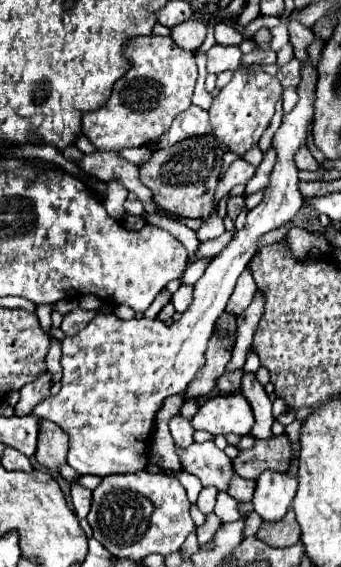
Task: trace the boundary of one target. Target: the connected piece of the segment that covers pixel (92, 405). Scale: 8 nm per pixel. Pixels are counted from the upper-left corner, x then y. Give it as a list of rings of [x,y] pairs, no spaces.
[[[316,39],[310,47],[308,47],[308,55],[312,57],[312,65],[302,67],[302,81],[298,85],[298,95],[300,101],[296,103],[296,107],[284,115],[280,129],[274,135],[274,149],[278,151],[278,161],[274,165],[274,171],[270,175],[270,187],[262,199],[262,203],[258,207],[254,207],[252,211],[248,211],[246,217],[246,225],[234,233],[232,241],[228,243],[228,247],[216,255],[204,275],[196,281],[194,285],[194,301],[188,307],[186,313],[182,313],[182,317],[172,323],[166,325],[158,319],[146,319],[146,317],[136,317],[130,321],[122,321],[118,319],[114,313],[110,315],[96,315],[80,333],[76,333],[74,337],[66,337],[62,341],[62,389],[58,395],[48,397],[46,401],[42,401],[36,409],[34,415],[48,419],[52,423],[56,423],[64,433],[68,433],[70,439],[70,451],[68,451],[68,465],[78,471],[80,475],[98,475],[98,477],[106,477],[106,475],[118,475],[118,473],[138,473],[146,467],[148,457],[146,457],[146,449],[148,449],[148,439],[150,439],[150,431],[154,425],[154,417],[158,413],[158,409],[162,407],[162,401],[168,395],[178,395],[182,393],[188,383],[196,377],[200,365],[204,365],[204,353],[208,347],[208,339],[212,337],[214,331],[214,323],[216,319],[224,313],[226,303],[236,287],[236,279],[240,277],[240,273],[246,269],[248,261],[256,255],[258,251],[258,241],[264,233],[292,221],[296,217],[296,213],[302,207],[302,195],[298,191],[298,169],[294,165],[294,155],[298,153],[300,145],[306,143],[306,129],[312,121],[314,115],[314,89],[316,89],[316,63],[320,59],[322,53],[322,41]]]

